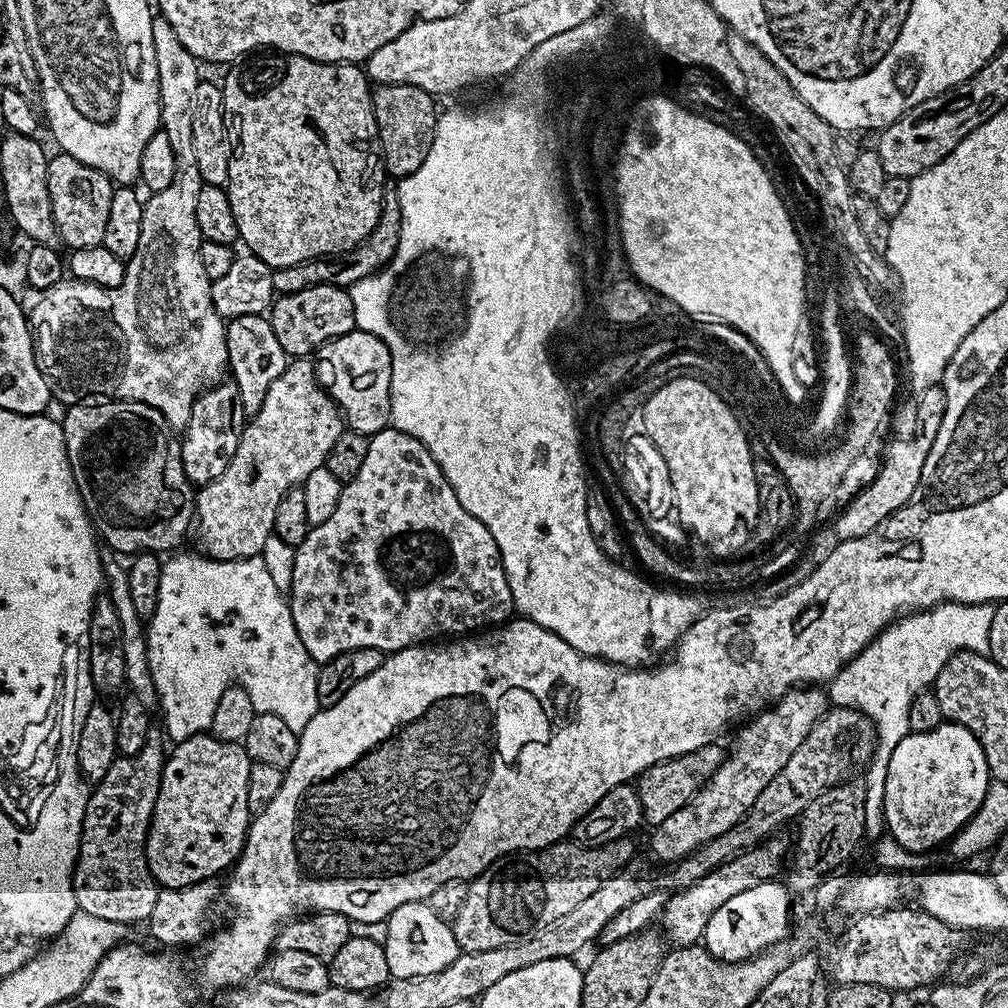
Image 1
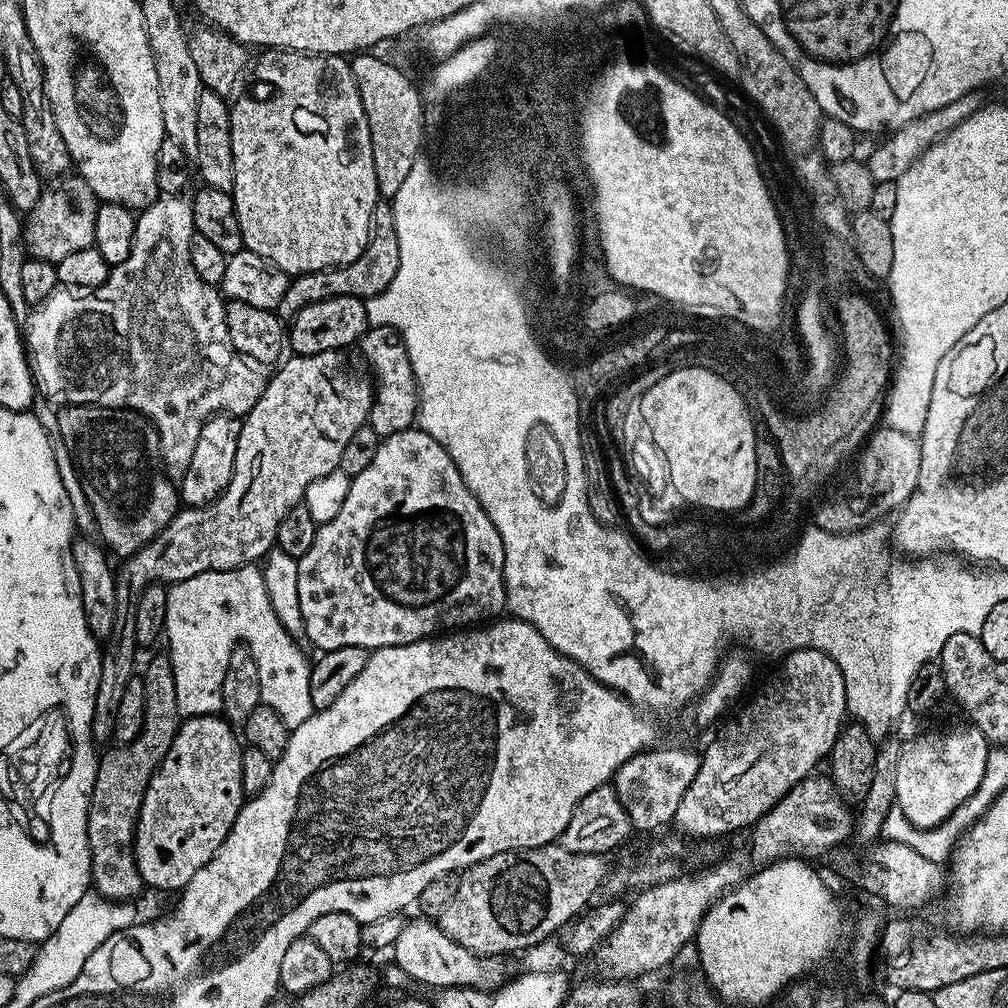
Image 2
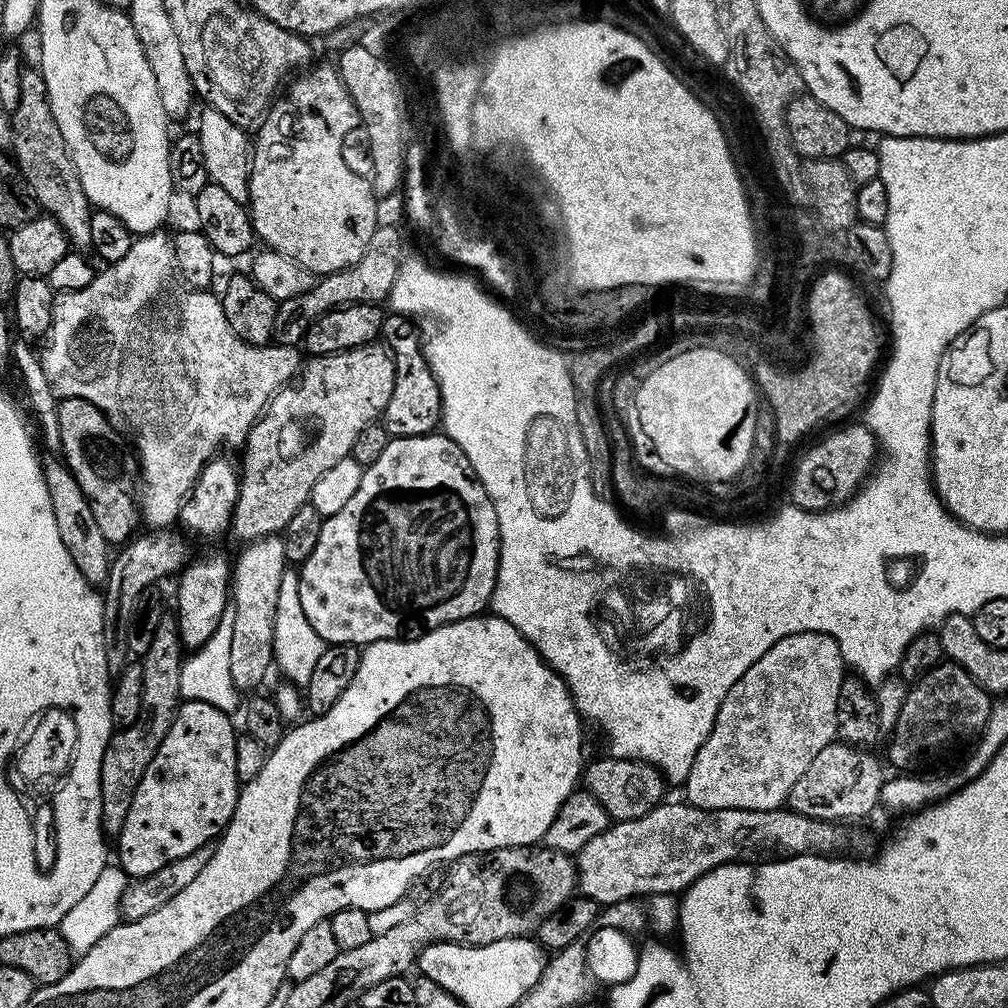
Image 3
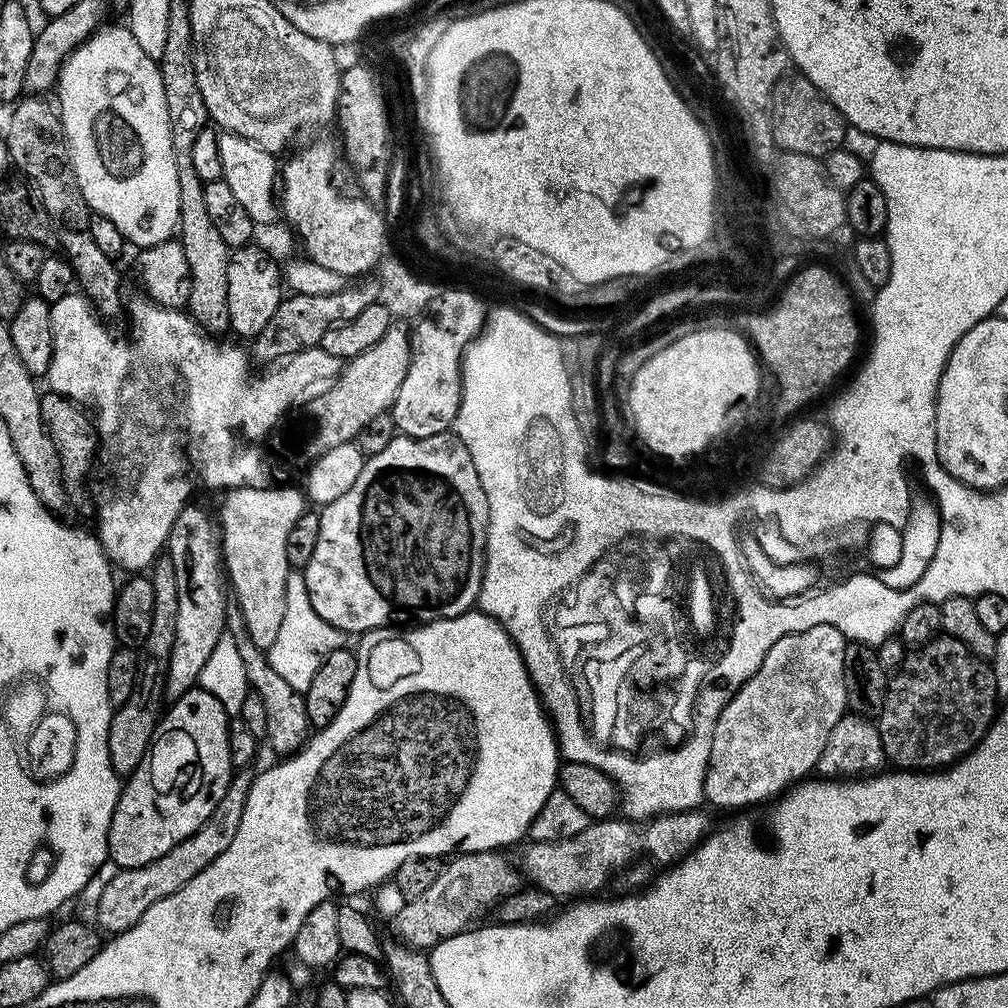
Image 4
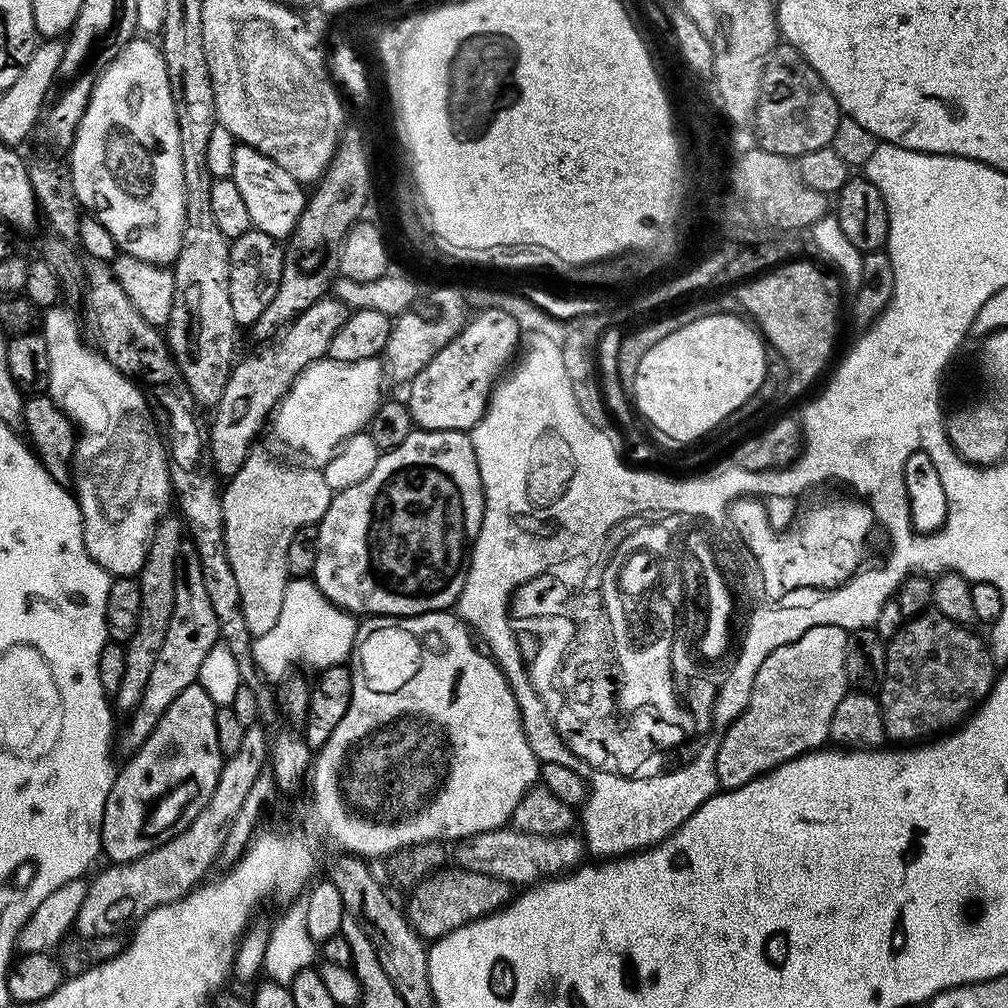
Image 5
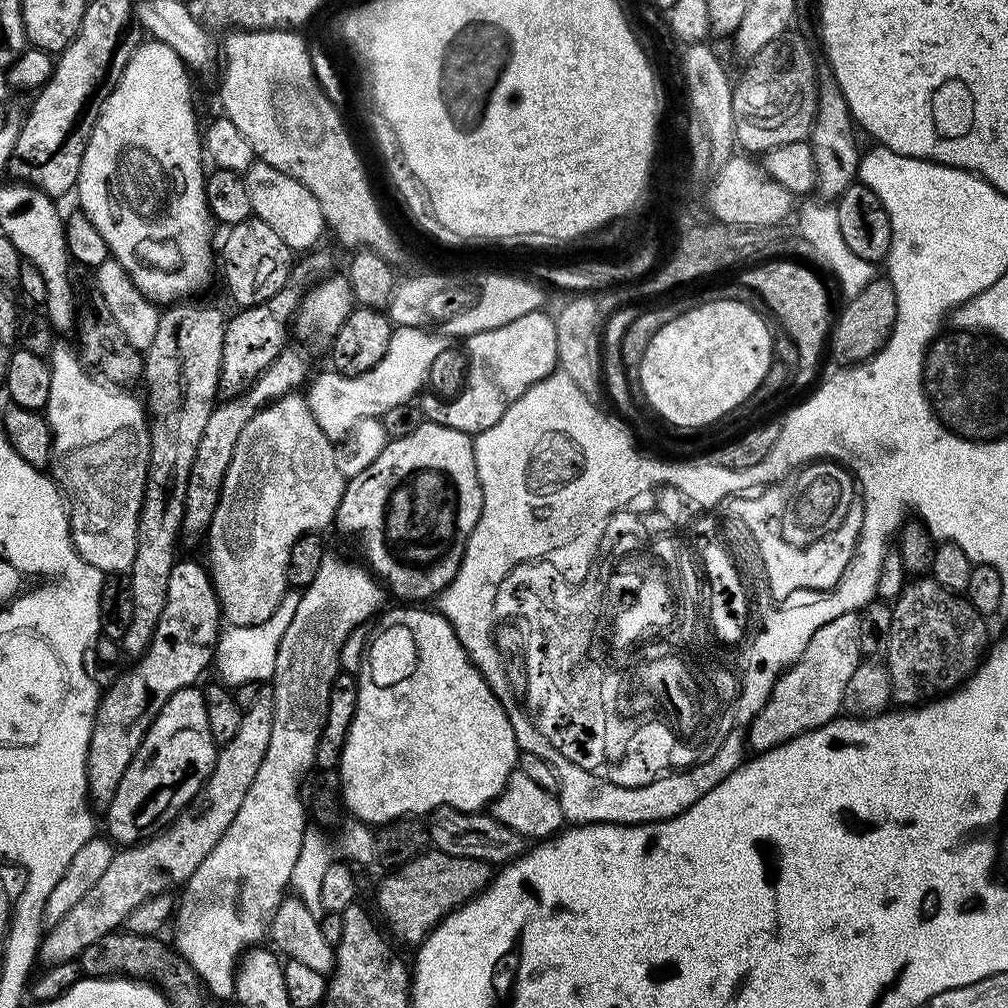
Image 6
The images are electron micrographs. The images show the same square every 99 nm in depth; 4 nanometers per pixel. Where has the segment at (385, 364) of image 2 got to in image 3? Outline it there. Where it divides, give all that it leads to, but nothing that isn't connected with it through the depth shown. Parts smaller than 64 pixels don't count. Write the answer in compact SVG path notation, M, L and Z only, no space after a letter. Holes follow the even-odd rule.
M388 314L384 318L382 340L389 352L392 353L392 361L396 363L396 377L394 378L394 390L390 394L390 402L384 408L382 423L388 431L389 437L398 436L427 436L437 431L440 419L440 387L436 381L436 375L432 373L432 367L422 351L422 340L418 335L411 319L399 314Z

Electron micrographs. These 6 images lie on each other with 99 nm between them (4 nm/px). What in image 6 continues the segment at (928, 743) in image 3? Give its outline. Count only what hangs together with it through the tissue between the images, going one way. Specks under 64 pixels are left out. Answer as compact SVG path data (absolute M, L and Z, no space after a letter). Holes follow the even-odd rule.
M920 574L909 579L900 597L891 605L890 634L886 638L886 650L882 653L888 666L890 690L893 701L900 706L919 706L927 701L955 692L975 672L989 647L989 621L974 606L967 595L946 590L931 575Z

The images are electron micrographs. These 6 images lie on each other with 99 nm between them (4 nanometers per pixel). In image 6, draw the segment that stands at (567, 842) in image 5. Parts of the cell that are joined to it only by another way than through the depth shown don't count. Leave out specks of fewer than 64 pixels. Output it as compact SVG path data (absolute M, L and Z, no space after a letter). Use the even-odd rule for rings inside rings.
M437 808L427 817L426 827L435 851L454 854L458 858L476 858L493 866L503 866L515 860L526 848L525 837L483 811L459 812L453 808Z

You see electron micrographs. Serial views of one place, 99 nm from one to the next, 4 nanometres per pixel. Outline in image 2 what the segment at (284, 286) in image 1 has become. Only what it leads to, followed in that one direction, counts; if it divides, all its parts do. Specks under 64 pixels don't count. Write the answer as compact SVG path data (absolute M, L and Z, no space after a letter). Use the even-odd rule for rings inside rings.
M381 202L376 205L376 214L372 226L372 234L362 254L354 262L342 265L341 268L323 268L317 272L302 272L289 279L286 294L282 294L282 302L278 309L281 320L291 321L292 315L302 306L310 306L310 302L325 300L331 296L358 296L367 298L382 294L390 282L394 282L394 274L398 274L398 234L394 230L392 205Z

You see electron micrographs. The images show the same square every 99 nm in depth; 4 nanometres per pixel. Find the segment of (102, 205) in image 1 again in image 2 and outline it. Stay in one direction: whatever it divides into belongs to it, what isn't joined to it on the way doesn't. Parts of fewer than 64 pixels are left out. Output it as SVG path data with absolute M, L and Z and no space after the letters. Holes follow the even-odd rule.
M65 174L49 179L40 197L23 221L24 245L27 255L34 260L45 260L56 265L78 250L94 245L94 218L98 207L96 189L79 174ZM73 175L73 176L72 176Z

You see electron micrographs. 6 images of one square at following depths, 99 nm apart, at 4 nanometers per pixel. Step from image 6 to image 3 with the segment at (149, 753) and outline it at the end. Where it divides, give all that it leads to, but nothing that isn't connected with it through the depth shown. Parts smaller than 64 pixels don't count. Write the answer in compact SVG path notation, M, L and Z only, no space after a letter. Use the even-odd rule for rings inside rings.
M185 699L177 707L174 722L166 738L162 738L162 746L158 746L150 766L146 766L146 774L142 774L138 790L134 790L134 802L130 802L126 822L122 822L118 864L129 878L149 876L178 858L186 858L186 854L194 854L194 850L212 844L230 822L242 787L234 770L238 732L232 729L232 719L229 713L204 701Z

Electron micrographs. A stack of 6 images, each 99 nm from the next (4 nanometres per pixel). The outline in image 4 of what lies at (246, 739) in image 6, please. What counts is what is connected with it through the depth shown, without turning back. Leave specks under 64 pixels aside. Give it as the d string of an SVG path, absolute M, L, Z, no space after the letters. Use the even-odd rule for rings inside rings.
M240 770L233 775L226 794L222 794L222 802L214 806L214 814L210 814L210 818L206 818L206 822L198 826L198 830L194 830L190 838L178 842L174 850L146 866L119 869L107 883L95 908L95 923L105 933L108 931L108 934L119 934L134 926L140 921L142 914L146 914L146 910L154 906L154 902L182 890L182 886L186 886L190 878L202 874L202 870L206 870L206 866L210 866L210 862L214 862L214 858L218 858L218 854L222 854L222 850L226 850L226 846L234 842L234 833L238 831L238 822L242 822L242 810L246 806L248 791L254 779L253 773L250 773L248 770Z

